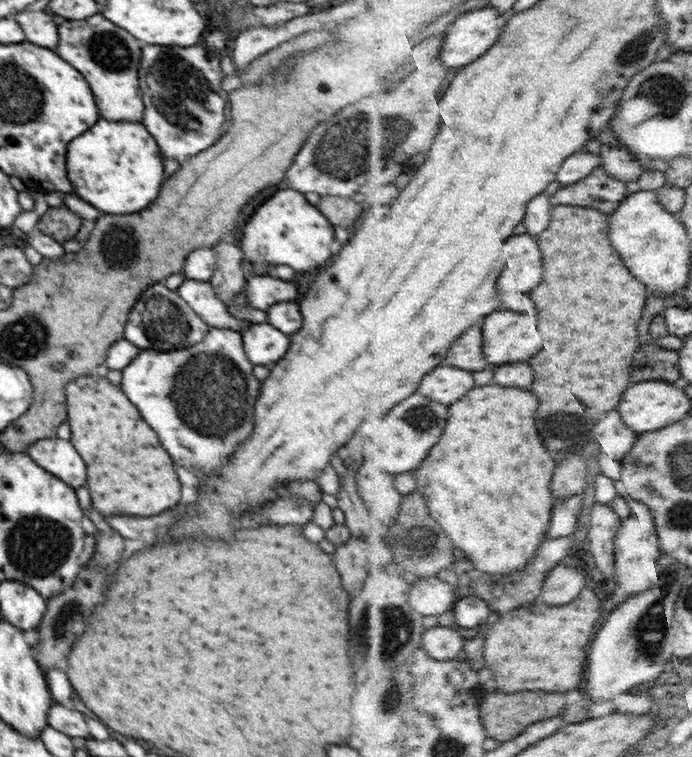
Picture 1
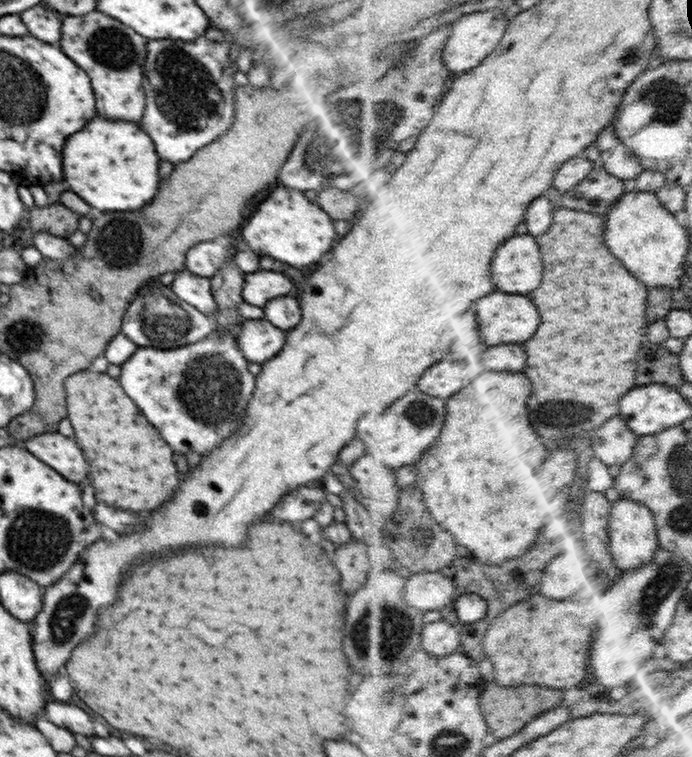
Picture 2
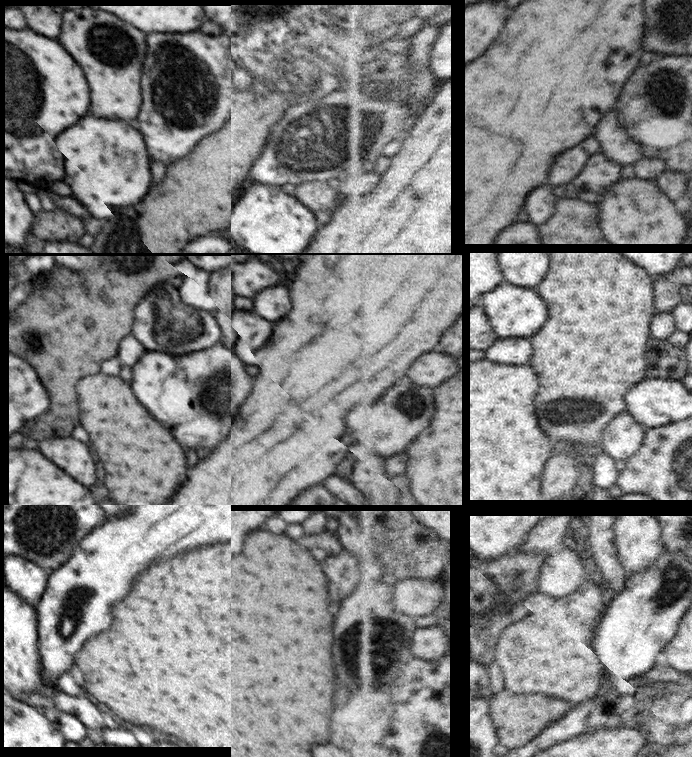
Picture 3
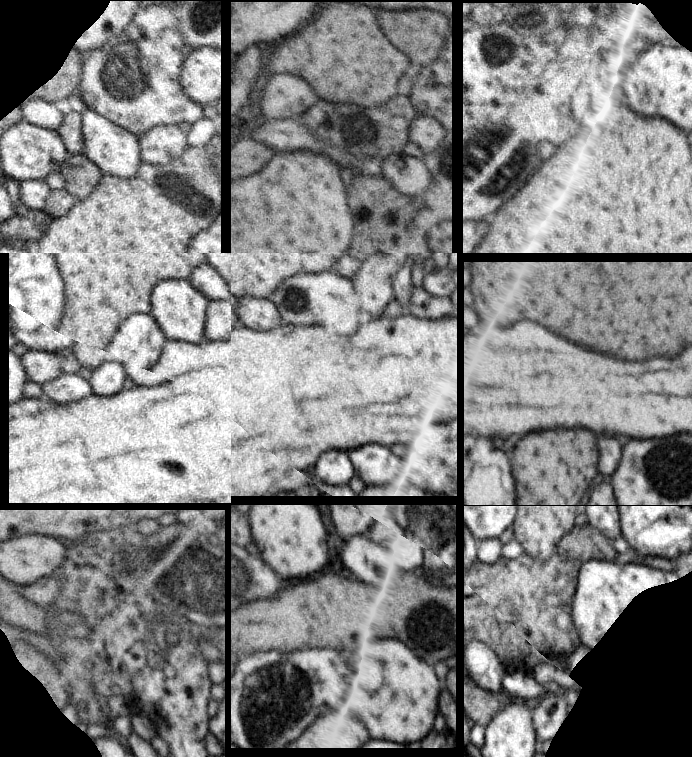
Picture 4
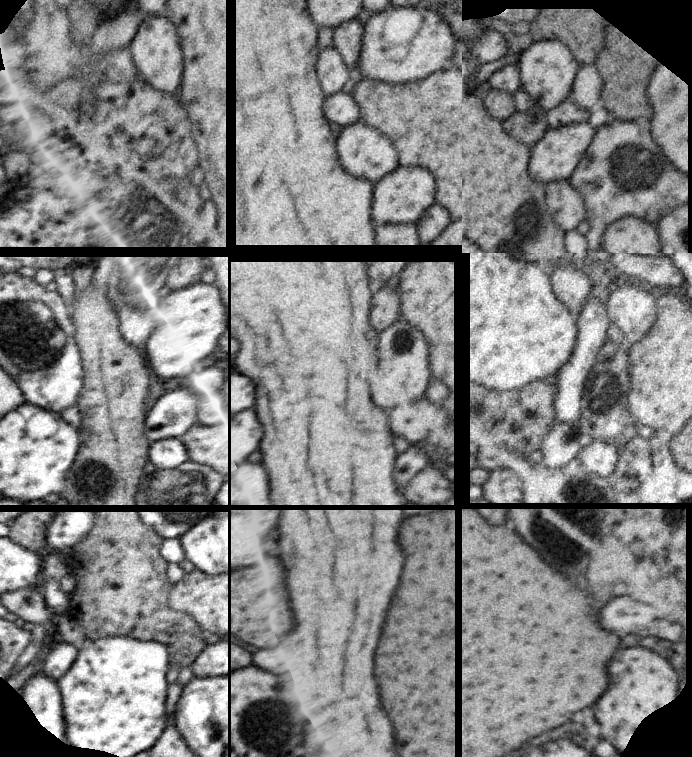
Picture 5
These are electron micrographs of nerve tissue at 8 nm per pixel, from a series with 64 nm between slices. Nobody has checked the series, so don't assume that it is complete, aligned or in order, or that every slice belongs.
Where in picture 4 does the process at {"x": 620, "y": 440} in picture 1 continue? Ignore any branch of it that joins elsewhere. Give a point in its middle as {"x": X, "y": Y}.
{"x": 157, "y": 142}

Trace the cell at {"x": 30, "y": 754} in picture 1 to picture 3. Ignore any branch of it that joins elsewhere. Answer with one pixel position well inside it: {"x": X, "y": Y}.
{"x": 12, "y": 741}

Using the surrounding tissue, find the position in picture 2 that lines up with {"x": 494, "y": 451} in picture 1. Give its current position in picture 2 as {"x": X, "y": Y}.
{"x": 495, "y": 445}

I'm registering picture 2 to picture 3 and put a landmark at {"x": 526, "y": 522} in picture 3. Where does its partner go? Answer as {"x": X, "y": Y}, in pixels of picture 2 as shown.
{"x": 528, "y": 522}

